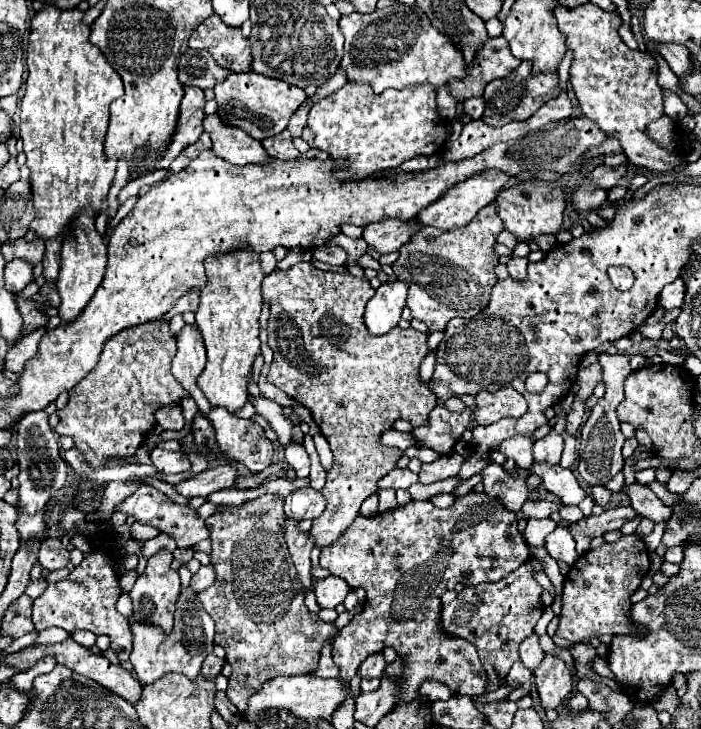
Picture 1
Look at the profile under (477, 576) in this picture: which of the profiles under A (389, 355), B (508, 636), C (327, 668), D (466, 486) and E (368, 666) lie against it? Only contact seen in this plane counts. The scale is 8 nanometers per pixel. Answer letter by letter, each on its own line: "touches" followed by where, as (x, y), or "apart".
A: touches (341, 535)
B: touches (465, 640)
C: touches (335, 661)
D: touches (464, 494)
E: touches (366, 658)

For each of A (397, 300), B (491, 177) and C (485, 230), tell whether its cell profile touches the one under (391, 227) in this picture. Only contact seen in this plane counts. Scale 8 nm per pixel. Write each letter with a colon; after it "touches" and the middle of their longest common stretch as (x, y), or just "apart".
A: apart
B: touches (420, 221)
C: touches (410, 238)

